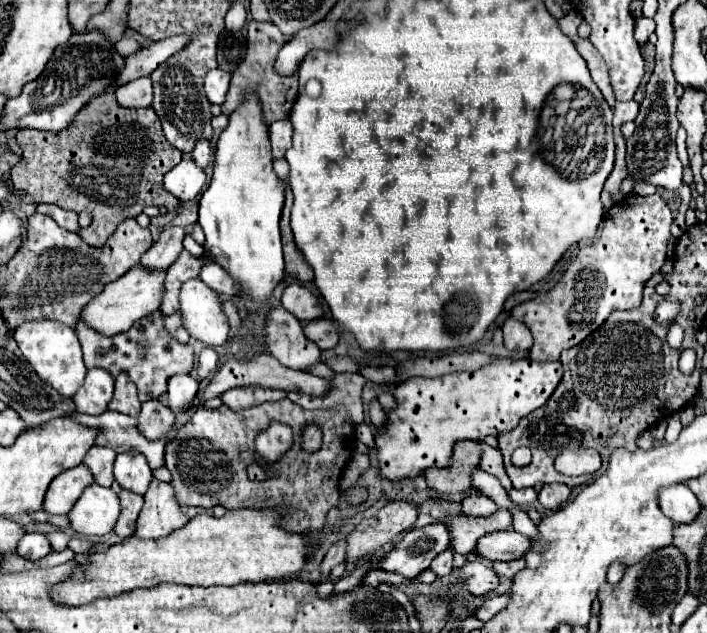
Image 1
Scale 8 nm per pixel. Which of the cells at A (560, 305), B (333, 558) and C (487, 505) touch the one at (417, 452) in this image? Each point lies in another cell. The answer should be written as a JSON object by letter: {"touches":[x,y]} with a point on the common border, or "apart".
{"A":{"touches":[540,361]},"B":"apart","C":"apart"}

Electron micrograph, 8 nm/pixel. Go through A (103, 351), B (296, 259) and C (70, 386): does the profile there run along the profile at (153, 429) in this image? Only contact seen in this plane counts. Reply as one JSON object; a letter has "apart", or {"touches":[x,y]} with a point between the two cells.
{"A":{"touches":[150,399]},"B":"apart","C":"apart"}

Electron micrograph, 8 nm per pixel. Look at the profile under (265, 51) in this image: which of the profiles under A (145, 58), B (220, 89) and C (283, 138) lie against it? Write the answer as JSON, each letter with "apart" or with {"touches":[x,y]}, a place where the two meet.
{"A":"apart","B":{"touches":[227,90]},"C":{"touches":[278,119]}}

